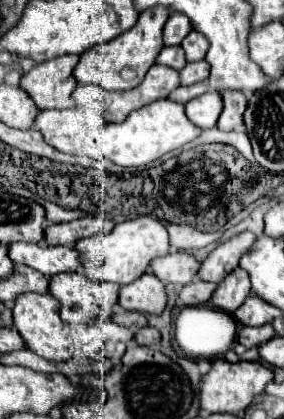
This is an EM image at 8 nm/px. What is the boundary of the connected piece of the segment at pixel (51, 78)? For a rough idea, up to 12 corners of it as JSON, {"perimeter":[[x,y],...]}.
{"perimeter":[[79,55],[35,65],[21,89],[43,109],[73,107]]}

